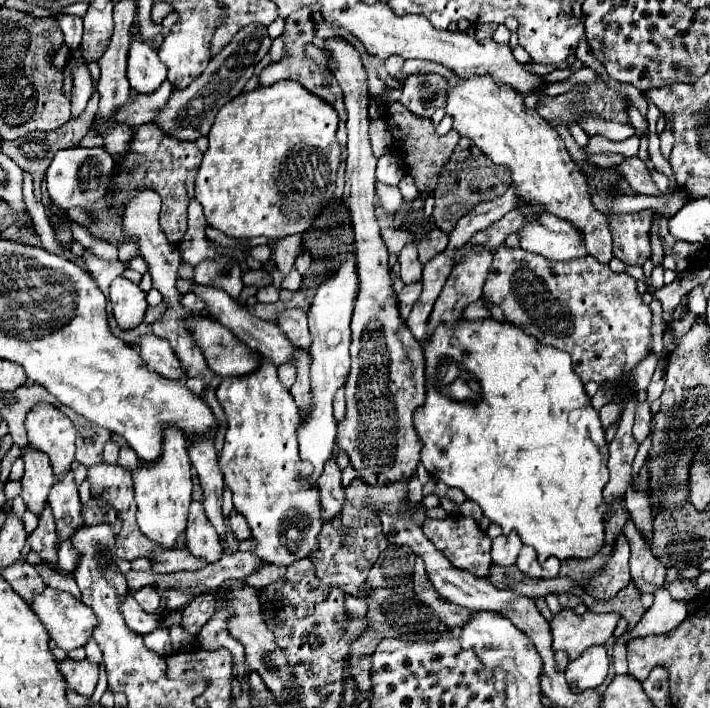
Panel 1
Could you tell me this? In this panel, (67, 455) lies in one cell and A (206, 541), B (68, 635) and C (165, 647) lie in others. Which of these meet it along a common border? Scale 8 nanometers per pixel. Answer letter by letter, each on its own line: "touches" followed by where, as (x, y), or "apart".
A: apart
B: apart
C: apart

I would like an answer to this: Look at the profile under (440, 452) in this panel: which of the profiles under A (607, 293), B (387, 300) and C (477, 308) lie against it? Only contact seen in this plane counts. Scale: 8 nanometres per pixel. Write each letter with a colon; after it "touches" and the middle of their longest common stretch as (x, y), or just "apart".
A: touches (528, 333)
B: touches (421, 405)
C: touches (476, 319)

